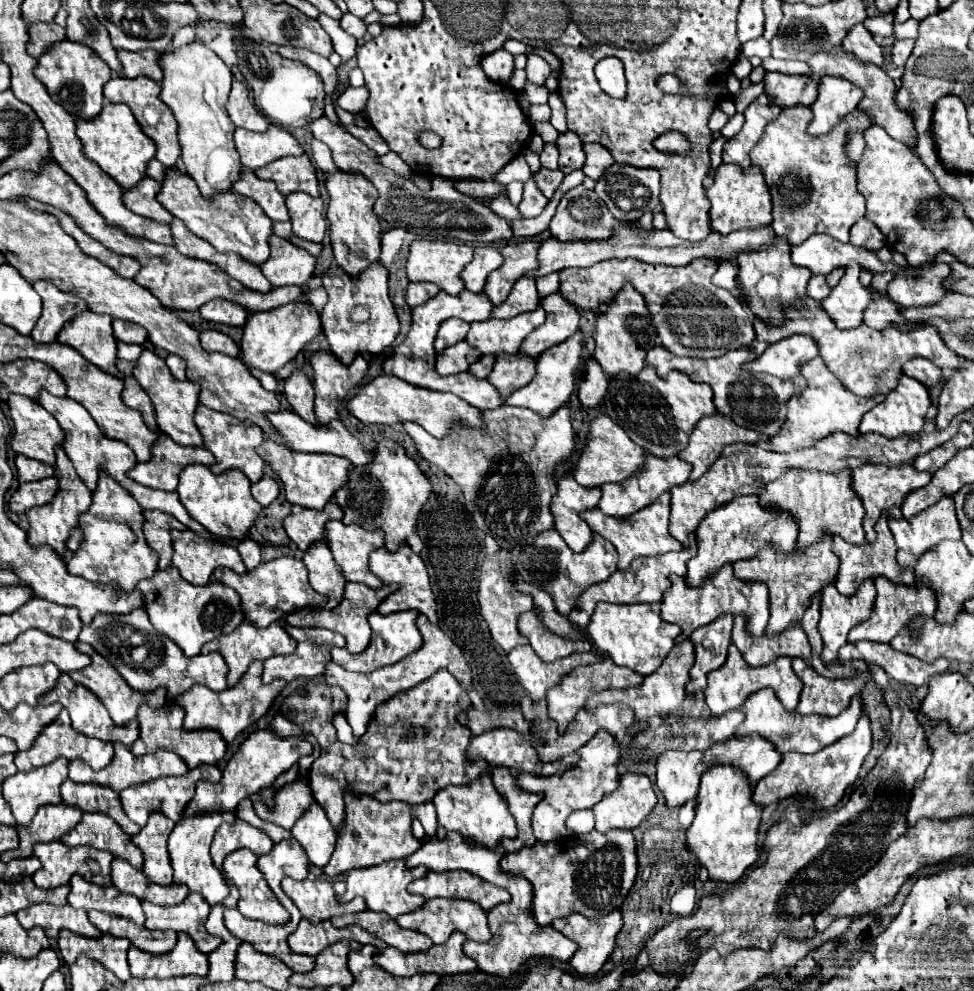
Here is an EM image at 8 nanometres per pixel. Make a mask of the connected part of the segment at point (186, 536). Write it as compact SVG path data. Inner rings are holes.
M171 530L173 538L173 566L179 568L183 580L195 586L209 582L215 568L231 568L237 574L245 574L245 564L231 544L221 544L195 534L193 530Z

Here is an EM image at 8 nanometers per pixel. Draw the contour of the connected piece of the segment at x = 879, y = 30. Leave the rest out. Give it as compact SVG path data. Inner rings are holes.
M881 14L881 16L873 16L867 18L863 22L863 26L873 34L873 36L891 36L893 34L893 16L891 14Z

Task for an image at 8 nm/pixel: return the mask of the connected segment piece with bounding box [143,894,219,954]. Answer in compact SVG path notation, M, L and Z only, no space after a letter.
M189 894L181 904L175 906L157 906L151 902L143 902L143 912L145 912L145 928L149 930L185 932L193 938L195 946L203 954L209 954L219 946L219 938L211 936L205 930L209 904L203 900L203 896Z

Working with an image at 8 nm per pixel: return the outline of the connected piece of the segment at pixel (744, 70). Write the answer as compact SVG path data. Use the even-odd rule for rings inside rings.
M740 56L736 63L732 65L730 71L738 79L742 80L750 75L752 69L750 61L746 57Z

